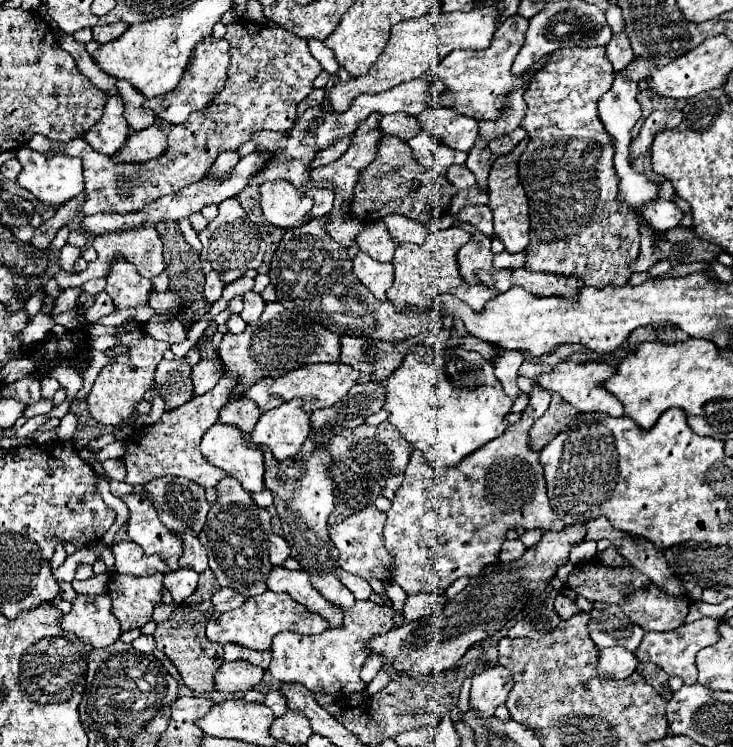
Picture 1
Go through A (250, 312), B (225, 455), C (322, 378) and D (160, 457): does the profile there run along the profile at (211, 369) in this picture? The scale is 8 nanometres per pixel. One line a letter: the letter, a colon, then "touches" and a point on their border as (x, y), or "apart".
A: apart
B: apart
C: apart
D: touches (210, 389)

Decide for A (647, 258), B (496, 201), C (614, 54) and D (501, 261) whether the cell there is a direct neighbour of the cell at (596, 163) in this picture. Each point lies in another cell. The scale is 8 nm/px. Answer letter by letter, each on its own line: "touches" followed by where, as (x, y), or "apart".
A: touches (639, 250)
B: touches (524, 193)
C: touches (609, 61)
D: touches (525, 258)

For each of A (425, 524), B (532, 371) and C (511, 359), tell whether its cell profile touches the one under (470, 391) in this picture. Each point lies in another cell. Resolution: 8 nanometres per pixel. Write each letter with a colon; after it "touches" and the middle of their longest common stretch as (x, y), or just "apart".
A: touches (461, 459)
B: apart
C: touches (501, 384)

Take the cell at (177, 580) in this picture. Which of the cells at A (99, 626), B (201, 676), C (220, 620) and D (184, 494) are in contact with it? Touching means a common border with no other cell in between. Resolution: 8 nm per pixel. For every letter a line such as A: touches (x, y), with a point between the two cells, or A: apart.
A: apart
B: touches (192, 592)
C: apart
D: touches (190, 567)

